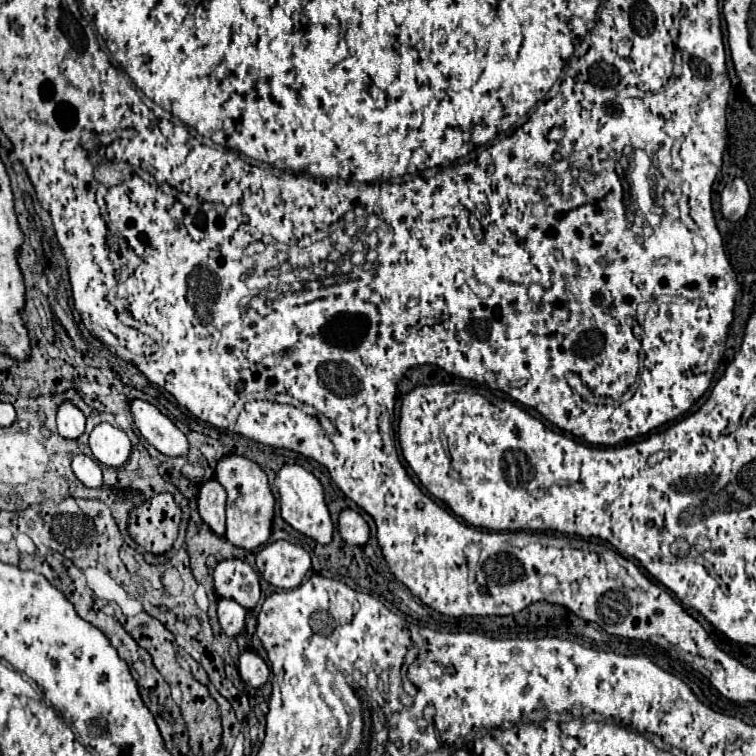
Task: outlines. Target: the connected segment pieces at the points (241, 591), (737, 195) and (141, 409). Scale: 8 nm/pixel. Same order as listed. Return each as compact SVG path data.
M224 559L222 563L218 563L214 581L220 597L234 599L247 610L254 609L261 597L258 572L240 559Z
M734 179L726 183L726 187L720 193L720 207L722 215L732 223L740 221L746 215L750 207L750 191L744 179Z
M136 399L130 403L130 407L134 423L142 431L142 436L162 455L178 457L188 453L189 444L185 434L154 405Z

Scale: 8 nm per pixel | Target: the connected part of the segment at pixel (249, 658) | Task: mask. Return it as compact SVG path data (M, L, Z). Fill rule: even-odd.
M244 651L240 655L240 661L238 661L238 671L240 671L240 677L246 685L254 687L254 689L260 689L266 681L268 681L268 675L270 675L270 669L268 665L262 661L260 655L256 655L254 651Z

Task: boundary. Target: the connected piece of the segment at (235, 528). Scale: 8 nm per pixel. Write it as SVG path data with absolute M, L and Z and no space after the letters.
M230 455L230 457L224 457L218 463L218 481L226 489L227 494L226 539L232 545L242 547L242 549L256 549L256 547L264 545L270 539L270 533L272 533L272 517L274 517L274 495L272 495L272 491L268 487L266 473L256 463L252 463L250 459L240 457L240 455Z

